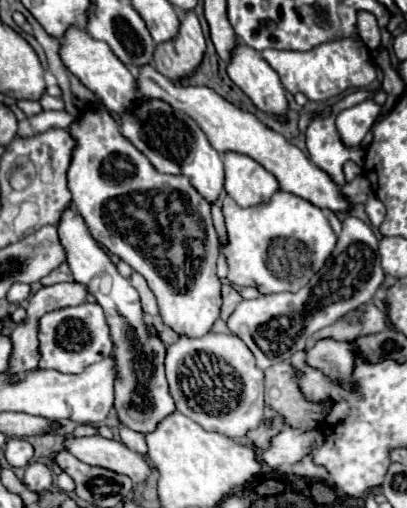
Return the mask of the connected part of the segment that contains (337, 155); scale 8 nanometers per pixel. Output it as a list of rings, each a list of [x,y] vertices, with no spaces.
[[[356,90],[348,96],[344,96],[342,100],[338,100],[336,104],[332,104],[328,116],[316,116],[308,124],[306,146],[310,152],[310,160],[318,168],[328,172],[334,178],[334,182],[340,186],[346,184],[344,174],[342,174],[342,164],[348,162],[350,158],[364,158],[364,150],[346,148],[346,144],[342,144],[342,138],[338,136],[338,130],[336,130],[336,116],[342,110],[352,108],[362,100],[374,98],[374,94],[376,92],[372,92],[372,90]]]

